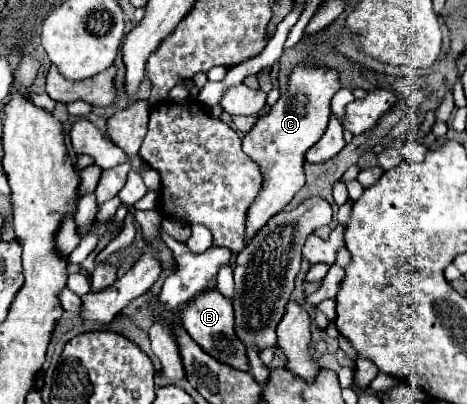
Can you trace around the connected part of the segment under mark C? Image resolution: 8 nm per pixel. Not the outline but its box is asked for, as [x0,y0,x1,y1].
[242,64,340,242]

